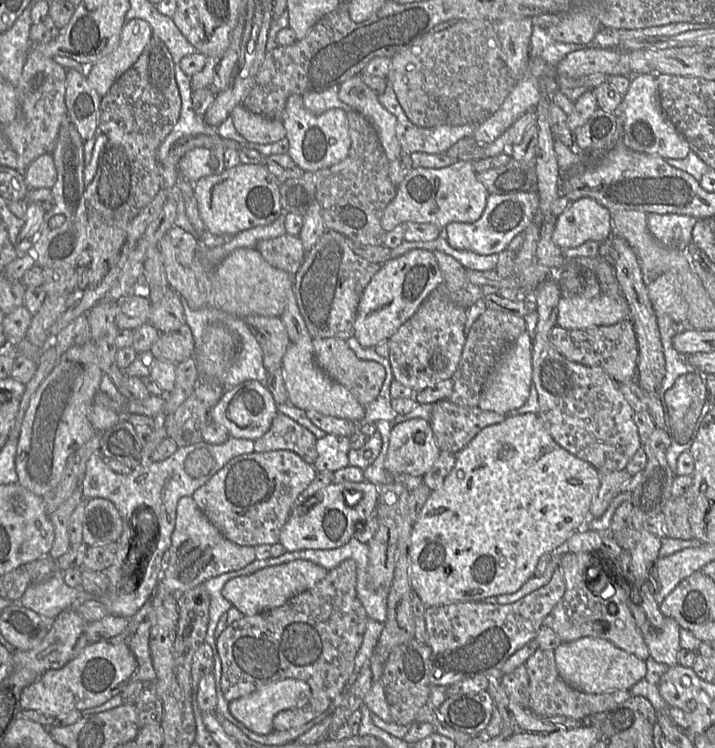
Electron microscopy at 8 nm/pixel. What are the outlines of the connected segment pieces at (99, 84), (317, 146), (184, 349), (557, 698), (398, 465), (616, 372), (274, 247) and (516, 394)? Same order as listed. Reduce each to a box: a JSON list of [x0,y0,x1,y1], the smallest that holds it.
[[85,19,153,97],[281,95,351,172],[150,323,195,365],[524,649,632,720],[384,418,439,477],[549,319,638,384],[255,233,305,275],[478,331,532,415]]

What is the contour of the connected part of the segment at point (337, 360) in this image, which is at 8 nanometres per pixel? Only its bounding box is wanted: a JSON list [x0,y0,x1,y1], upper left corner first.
[312,338,386,409]

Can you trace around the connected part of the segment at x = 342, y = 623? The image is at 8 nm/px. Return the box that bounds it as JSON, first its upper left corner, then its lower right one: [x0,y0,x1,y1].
[216,559,368,731]

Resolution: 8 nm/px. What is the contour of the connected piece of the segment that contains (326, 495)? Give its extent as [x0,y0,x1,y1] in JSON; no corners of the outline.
[279,482,378,551]

